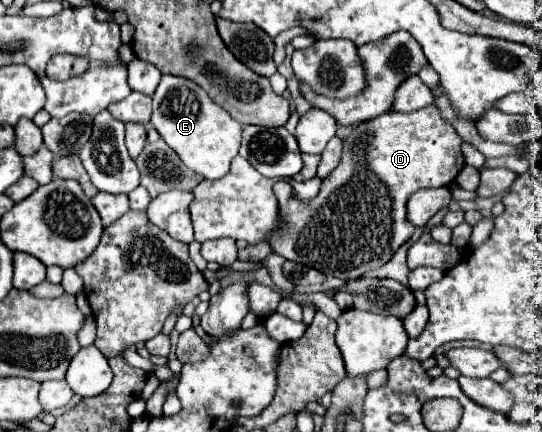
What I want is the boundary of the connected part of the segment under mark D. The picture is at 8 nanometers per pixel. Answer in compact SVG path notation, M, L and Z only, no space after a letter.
M428 105L412 113L388 111L380 117L360 123L344 141L344 153L338 169L334 169L320 187L320 193L312 201L296 201L292 197L292 185L286 181L274 183L274 193L280 205L280 229L268 237L268 245L276 255L282 255L288 261L296 261L308 267L316 267L326 275L338 279L358 279L366 271L382 267L392 253L412 237L414 225L406 217L406 201L412 193L424 187L450 185L464 167L464 157L460 145L464 141L458 133L442 121L438 109Z

